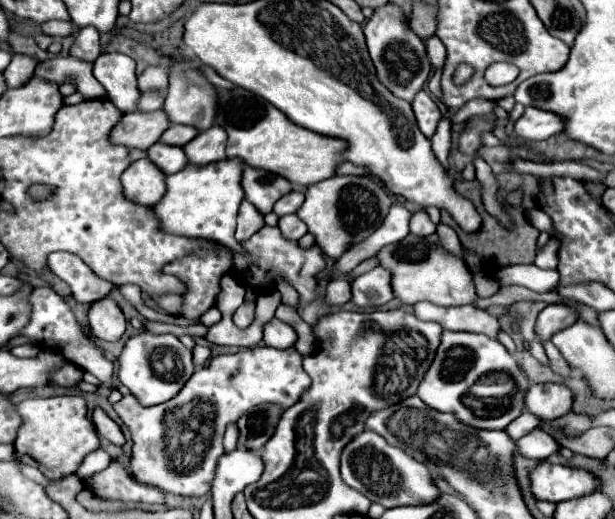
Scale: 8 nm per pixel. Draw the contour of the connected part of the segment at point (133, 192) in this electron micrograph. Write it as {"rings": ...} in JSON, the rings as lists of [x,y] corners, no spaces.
{"rings":[[[150,159],[134,161],[124,171],[122,183],[124,183],[124,195],[128,195],[128,199],[152,207],[166,193],[166,175]]]}

